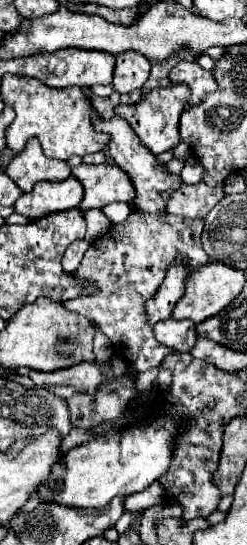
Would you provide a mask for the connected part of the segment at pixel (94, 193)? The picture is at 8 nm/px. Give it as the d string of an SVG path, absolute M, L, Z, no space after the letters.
M79 164L73 168L73 176L85 188L85 196L79 204L81 210L103 208L111 202L131 202L135 198L129 176L115 164Z

